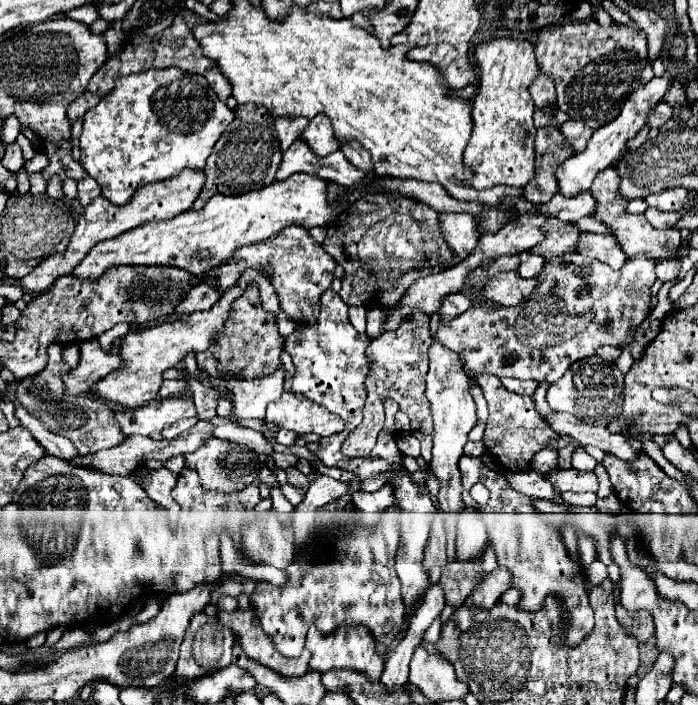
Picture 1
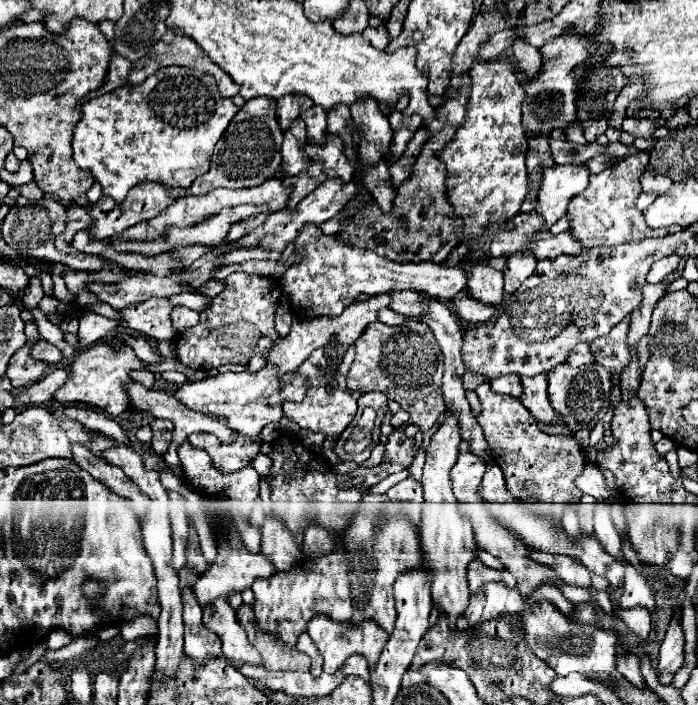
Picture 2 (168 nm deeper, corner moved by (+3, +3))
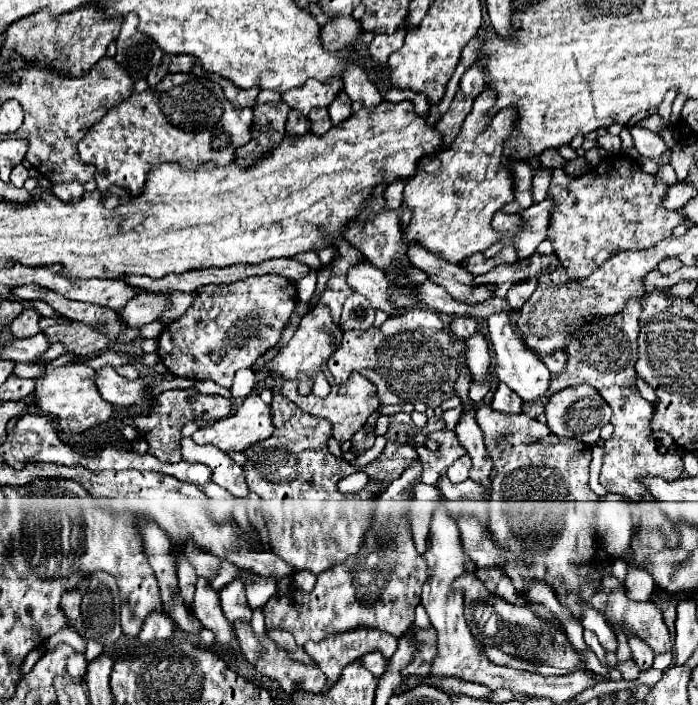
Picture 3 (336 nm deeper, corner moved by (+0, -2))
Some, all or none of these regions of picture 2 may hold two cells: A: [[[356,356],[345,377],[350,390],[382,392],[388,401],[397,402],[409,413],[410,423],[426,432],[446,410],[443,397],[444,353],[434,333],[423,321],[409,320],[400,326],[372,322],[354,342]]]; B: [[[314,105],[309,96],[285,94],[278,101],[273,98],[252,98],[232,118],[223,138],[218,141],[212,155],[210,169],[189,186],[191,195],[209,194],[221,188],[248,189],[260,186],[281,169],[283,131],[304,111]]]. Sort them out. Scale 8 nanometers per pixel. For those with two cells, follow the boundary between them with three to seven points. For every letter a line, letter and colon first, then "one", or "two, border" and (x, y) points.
A: one
B: two, border (277, 101), (276, 119), (283, 130)

